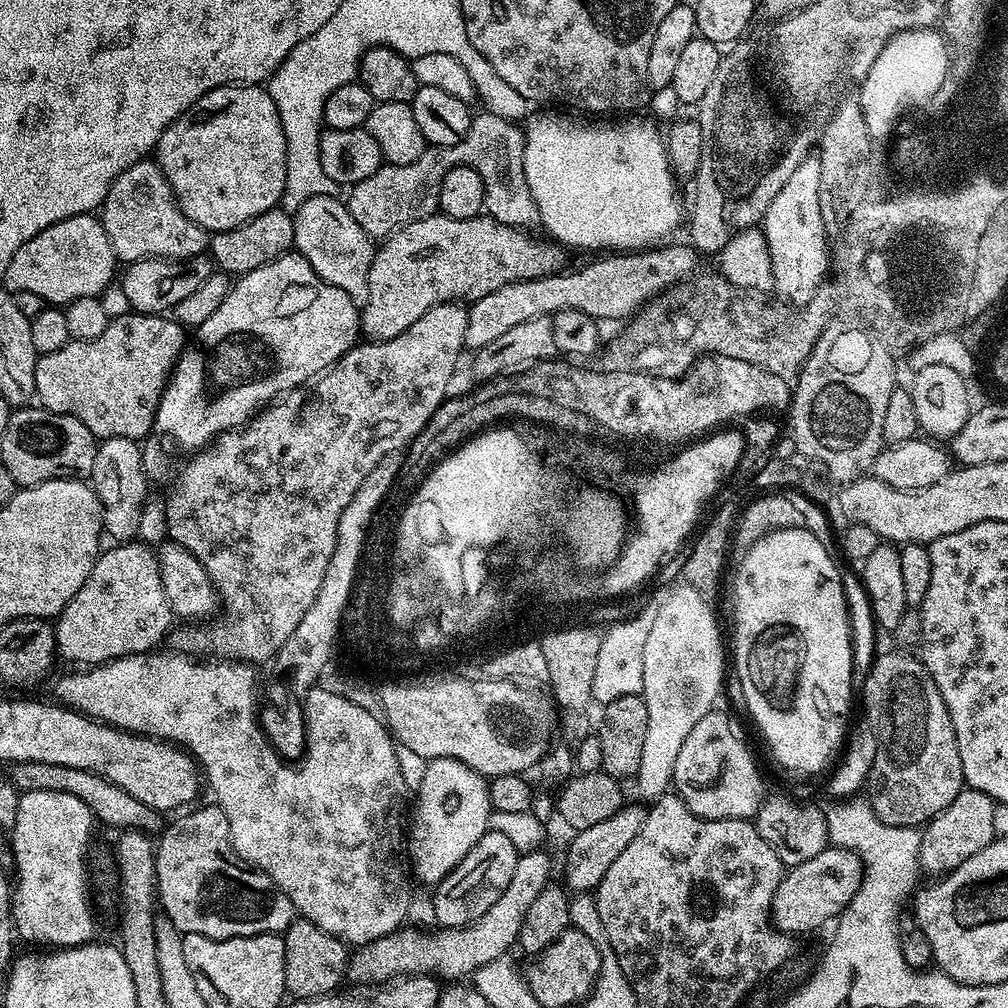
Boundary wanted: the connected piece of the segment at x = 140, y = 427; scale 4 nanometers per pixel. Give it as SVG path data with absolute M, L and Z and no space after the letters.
M131 311L127 316L109 319L106 330L102 330L98 338L69 340L62 350L43 353L37 359L34 370L35 399L41 408L78 418L78 422L82 422L82 426L86 426L86 430L90 430L90 434L100 440L126 438L143 441L152 431L160 395L164 393L176 361L186 347L184 332L185 325L164 314Z

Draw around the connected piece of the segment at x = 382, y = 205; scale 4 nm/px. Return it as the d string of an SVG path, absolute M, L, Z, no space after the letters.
M484 110L473 115L472 125L466 135L454 146L425 147L412 164L381 163L380 169L370 178L351 185L346 203L354 222L373 238L383 238L404 224L437 215L440 203L442 178L458 166L478 170L484 183L484 203L487 215L493 216L511 228L532 230L540 224L538 206L530 194L524 173L524 129L519 123Z

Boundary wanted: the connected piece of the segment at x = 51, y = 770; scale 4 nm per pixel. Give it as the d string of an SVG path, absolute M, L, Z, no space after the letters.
M16 762L11 765L12 773L10 779L17 789L24 792L37 792L46 790L47 792L65 792L74 794L91 810L93 817L104 824L109 824L115 830L135 830L156 834L161 831L161 813L154 811L150 806L138 802L130 794L118 786L114 786L109 780L103 780L101 776L95 776L93 772L86 772L71 768L70 766L54 766L50 762L26 762L25 764Z

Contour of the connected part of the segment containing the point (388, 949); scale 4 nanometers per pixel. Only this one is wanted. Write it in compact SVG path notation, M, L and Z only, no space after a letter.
M544 850L517 855L510 886L506 886L502 898L498 898L498 902L494 902L494 906L490 906L480 920L466 928L437 927L436 932L401 926L388 936L357 947L348 961L347 979L369 980L372 983L369 985L376 986L381 982L417 974L431 974L437 978L445 976L448 982L463 981L463 976L471 977L482 966L486 966L486 962L505 959L508 951L517 947L522 922L526 922L526 910L530 910L534 898L538 898L545 884L549 883L551 876L548 875L551 872L552 860Z

